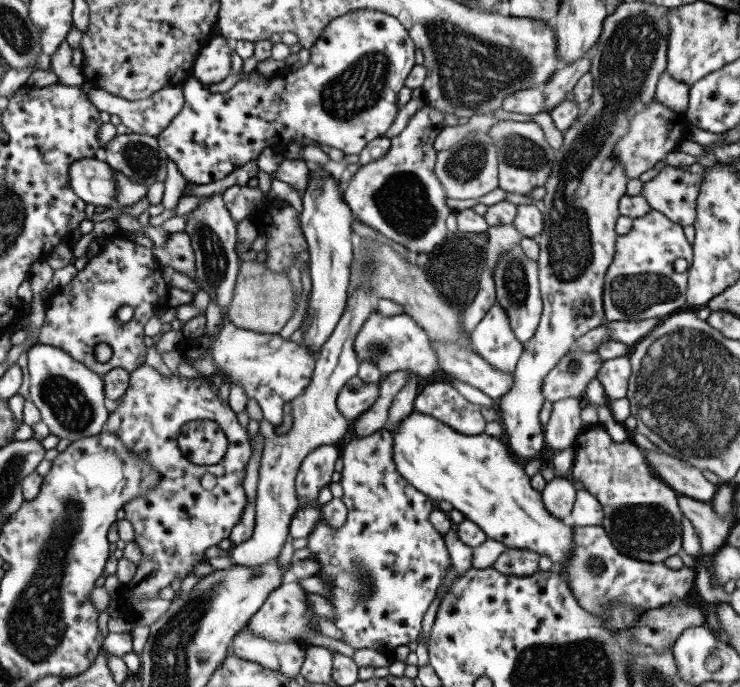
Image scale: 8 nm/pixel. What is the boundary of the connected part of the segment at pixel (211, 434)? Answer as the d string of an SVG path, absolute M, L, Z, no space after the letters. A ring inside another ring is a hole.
M189 421L182 426L175 443L187 461L199 466L218 464L228 446L224 432L213 421Z

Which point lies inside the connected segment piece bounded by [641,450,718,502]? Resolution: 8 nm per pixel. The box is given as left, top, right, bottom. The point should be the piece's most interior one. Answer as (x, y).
(682, 478)

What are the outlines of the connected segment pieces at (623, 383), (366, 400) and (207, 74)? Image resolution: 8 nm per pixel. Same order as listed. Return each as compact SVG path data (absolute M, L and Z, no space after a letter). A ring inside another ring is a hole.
M627 357L612 358L601 363L597 371L597 379L603 387L609 401L620 399L626 395L631 363Z
M356 376L347 380L336 396L336 409L347 421L365 412L378 395L378 383L367 384Z
M220 35L207 42L192 64L192 77L198 86L217 84L229 74L229 53L232 50L232 42Z

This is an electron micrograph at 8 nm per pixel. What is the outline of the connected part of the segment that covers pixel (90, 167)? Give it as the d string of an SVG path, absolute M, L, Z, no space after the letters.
M100 157L80 158L72 162L68 177L71 190L83 202L106 208L115 206L116 174Z

